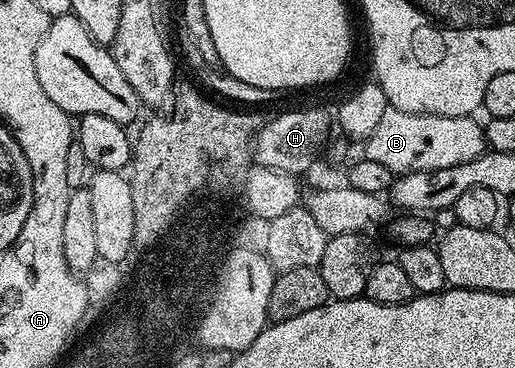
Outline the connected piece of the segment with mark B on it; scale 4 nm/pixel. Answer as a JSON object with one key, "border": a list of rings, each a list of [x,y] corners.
{"border":[[[389,105],[374,133],[364,142],[362,156],[381,163],[396,176],[462,165],[480,157],[488,148],[487,133],[475,120],[472,116],[416,115]]]}

